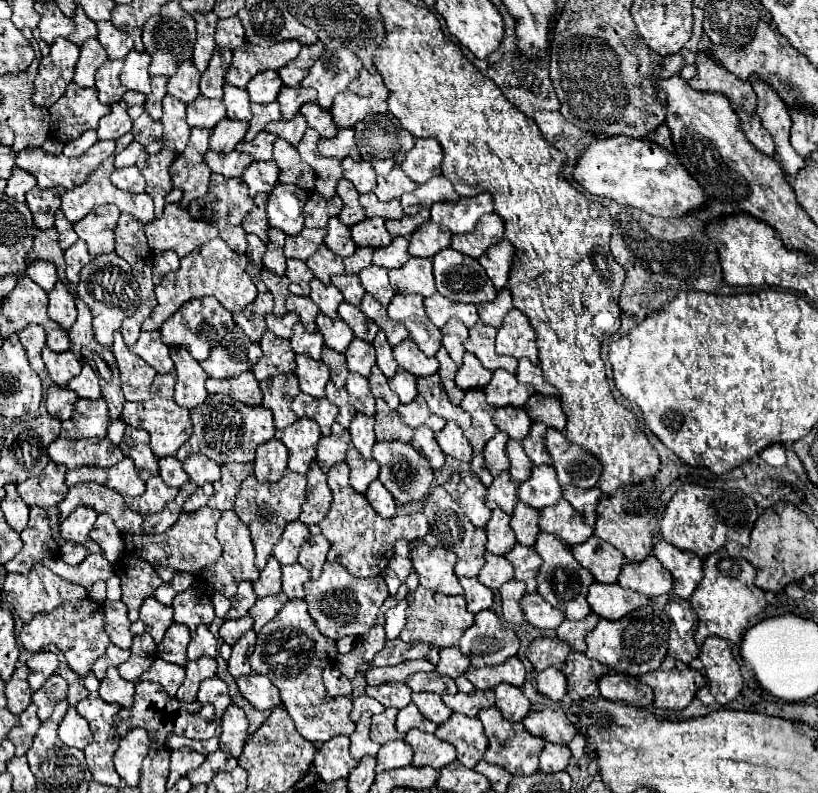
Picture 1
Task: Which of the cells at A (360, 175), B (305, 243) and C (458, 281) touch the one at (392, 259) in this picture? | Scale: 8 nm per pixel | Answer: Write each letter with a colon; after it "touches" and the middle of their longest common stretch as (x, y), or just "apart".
A: apart
B: apart
C: apart

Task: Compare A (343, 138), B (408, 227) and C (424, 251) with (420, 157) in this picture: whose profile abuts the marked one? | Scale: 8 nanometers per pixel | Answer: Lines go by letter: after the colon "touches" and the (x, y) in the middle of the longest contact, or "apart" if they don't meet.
A: apart
B: apart
C: apart

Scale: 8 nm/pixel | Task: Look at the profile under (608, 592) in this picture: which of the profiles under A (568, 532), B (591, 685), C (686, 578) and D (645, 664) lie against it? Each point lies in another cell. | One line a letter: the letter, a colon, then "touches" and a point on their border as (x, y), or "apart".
A: apart
B: apart
C: apart
D: touches (626, 615)

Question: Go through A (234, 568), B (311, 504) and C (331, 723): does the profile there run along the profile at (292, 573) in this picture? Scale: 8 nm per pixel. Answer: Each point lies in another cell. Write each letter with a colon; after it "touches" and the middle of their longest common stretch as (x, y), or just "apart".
A: apart
B: apart
C: touches (296, 598)

